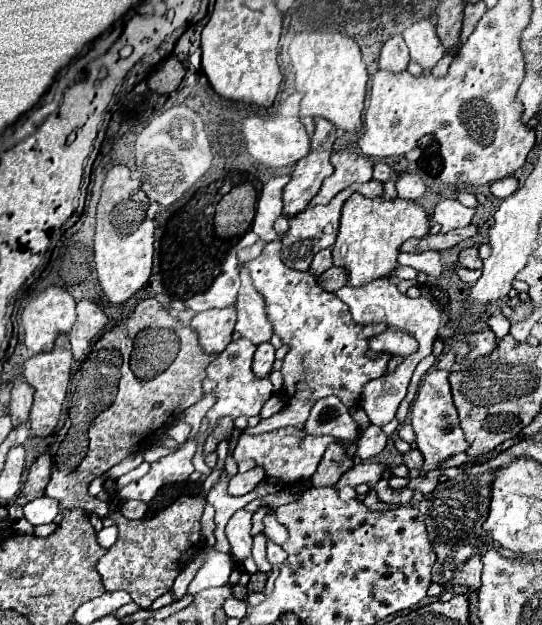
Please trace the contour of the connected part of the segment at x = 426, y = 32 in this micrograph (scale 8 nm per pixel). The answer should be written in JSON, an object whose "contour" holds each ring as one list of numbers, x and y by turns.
{"contour":[[428,20,416,22,404,30,404,42,410,50,410,58,424,70,432,70,444,56,444,48,436,36,436,26]]}

